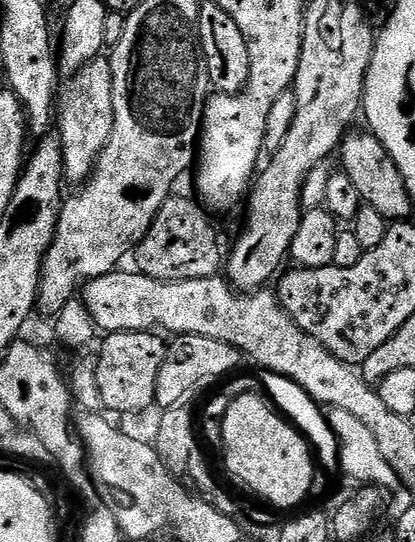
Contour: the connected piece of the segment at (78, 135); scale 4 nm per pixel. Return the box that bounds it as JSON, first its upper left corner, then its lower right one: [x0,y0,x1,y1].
[58,58,114,181]

